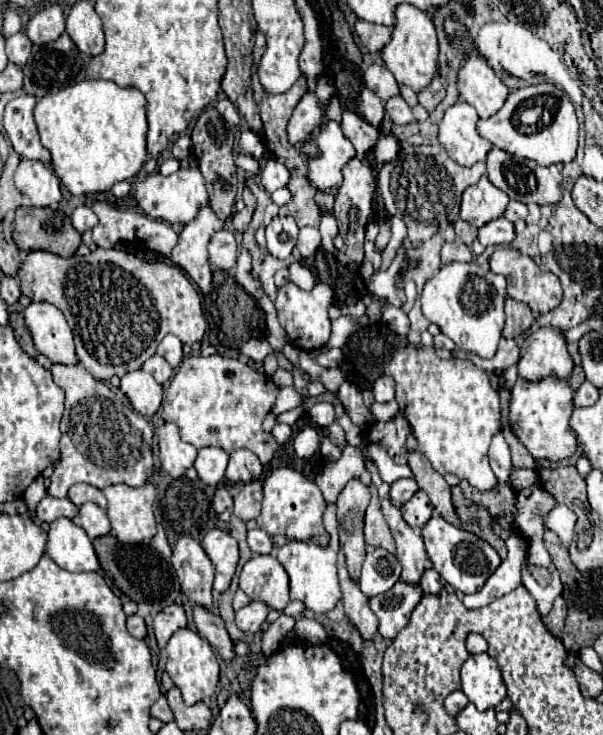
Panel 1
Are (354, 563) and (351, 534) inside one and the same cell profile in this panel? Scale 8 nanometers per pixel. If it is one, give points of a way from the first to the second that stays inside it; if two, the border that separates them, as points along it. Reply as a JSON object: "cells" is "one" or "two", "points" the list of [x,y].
{"cells":"one","points":[[349,549]]}

